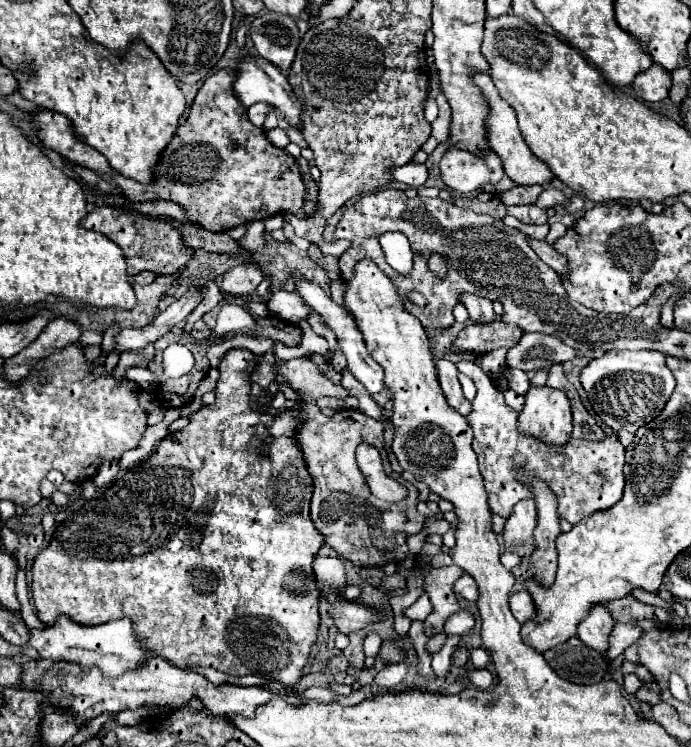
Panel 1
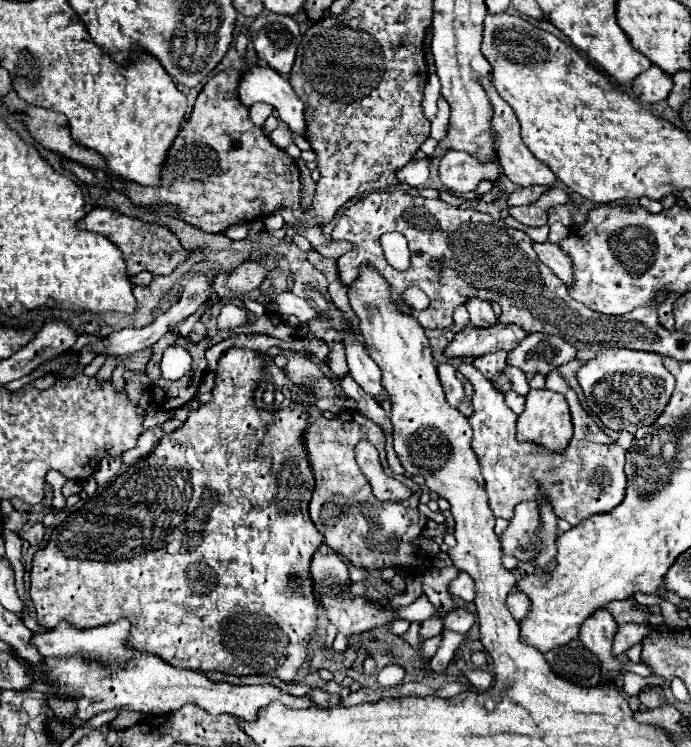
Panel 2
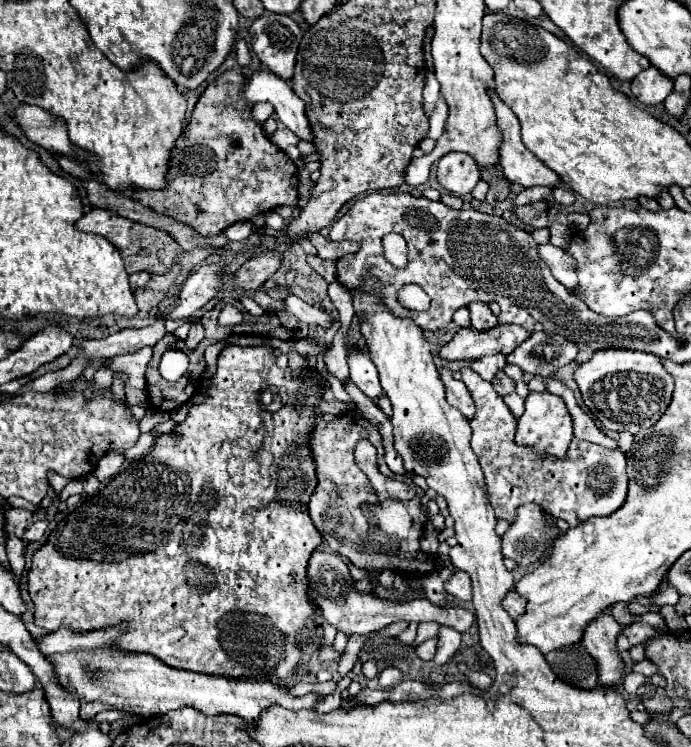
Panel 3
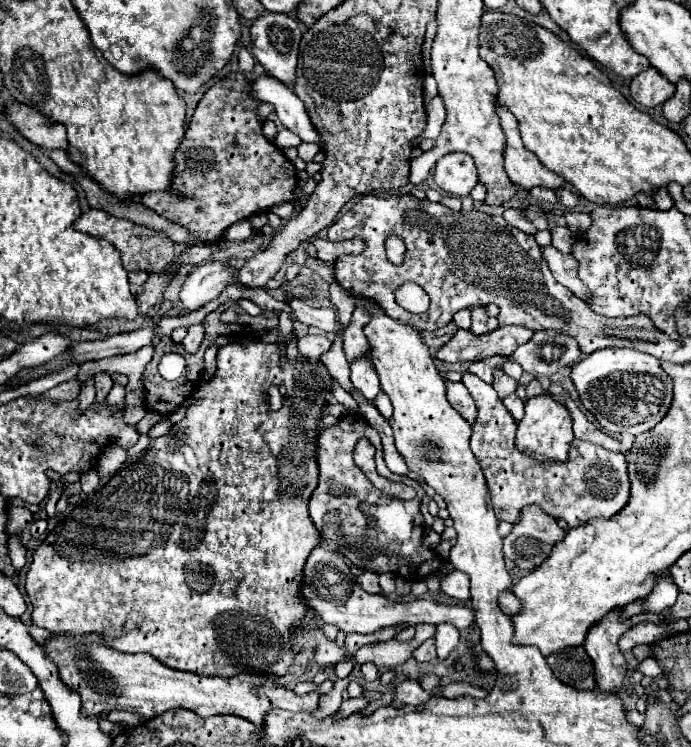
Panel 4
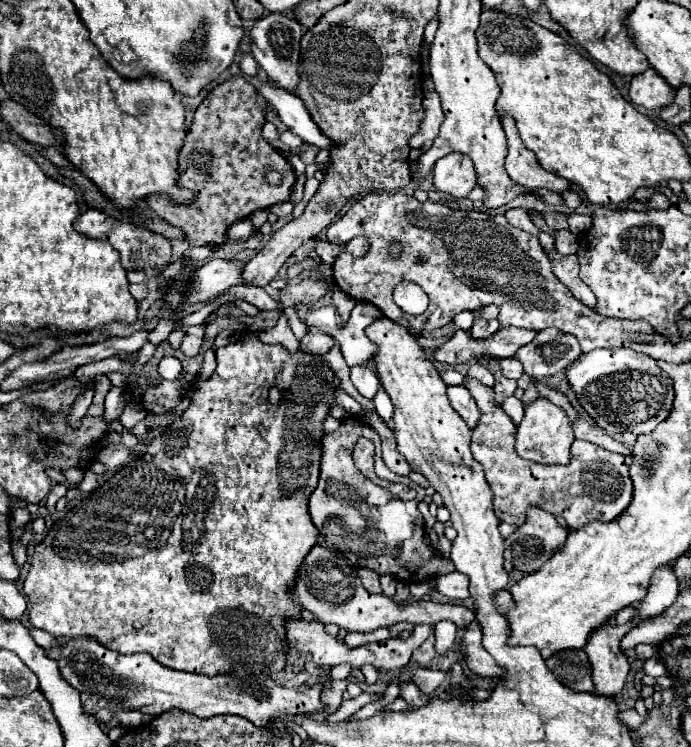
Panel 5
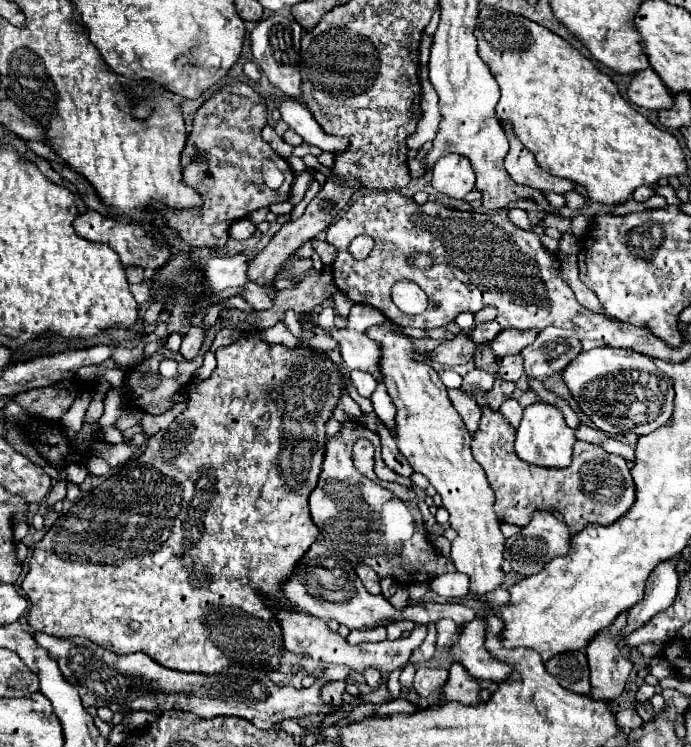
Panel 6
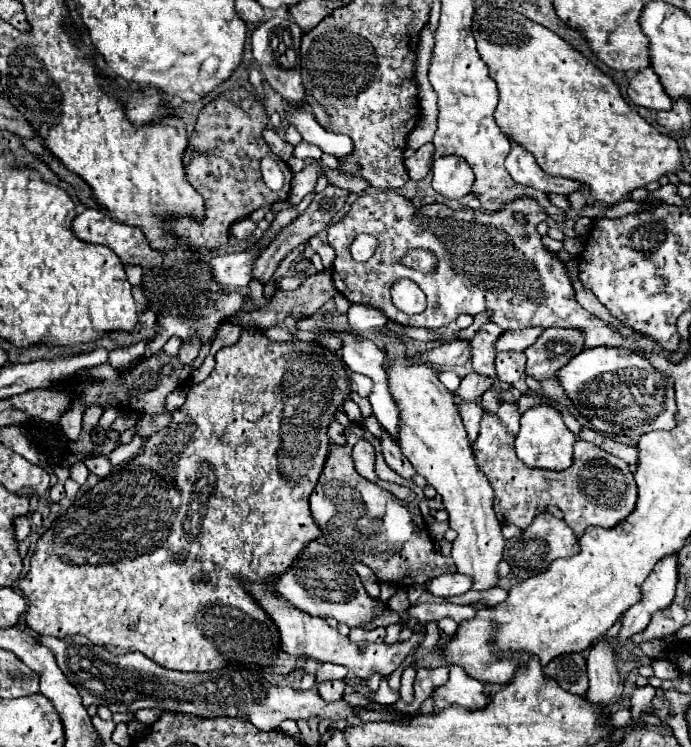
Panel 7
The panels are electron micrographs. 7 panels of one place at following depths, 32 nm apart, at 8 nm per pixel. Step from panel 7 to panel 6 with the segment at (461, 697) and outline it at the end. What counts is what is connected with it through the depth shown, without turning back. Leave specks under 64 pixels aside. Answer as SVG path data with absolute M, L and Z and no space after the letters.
M454 662L450 666L450 678L442 686L442 692L440 692L440 700L438 702L440 704L460 702L464 706L474 706L474 704L484 702L480 698L480 690L482 690L482 686L472 676L468 676L468 672L460 664Z

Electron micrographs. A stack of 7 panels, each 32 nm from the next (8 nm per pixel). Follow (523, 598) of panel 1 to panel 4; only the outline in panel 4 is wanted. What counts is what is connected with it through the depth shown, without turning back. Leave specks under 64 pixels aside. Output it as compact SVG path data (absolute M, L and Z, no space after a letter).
M508 590L508 592L500 594L500 600L498 600L498 606L500 606L500 610L502 610L504 614L512 616L514 612L518 612L518 610L520 610L520 600L516 600L516 596L512 596L512 592Z

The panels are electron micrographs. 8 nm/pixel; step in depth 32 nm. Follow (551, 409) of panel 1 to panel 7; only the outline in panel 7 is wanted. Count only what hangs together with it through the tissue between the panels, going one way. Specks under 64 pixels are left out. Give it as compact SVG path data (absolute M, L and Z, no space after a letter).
M540 404L530 408L520 416L520 432L516 436L516 454L528 468L544 468L544 470L566 470L572 466L572 446L576 436L566 428L562 414L548 406Z

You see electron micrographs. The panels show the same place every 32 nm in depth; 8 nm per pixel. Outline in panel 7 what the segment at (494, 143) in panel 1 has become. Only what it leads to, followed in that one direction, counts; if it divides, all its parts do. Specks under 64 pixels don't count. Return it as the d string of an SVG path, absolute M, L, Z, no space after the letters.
M512 144L512 150L506 158L506 168L508 168L514 182L524 184L524 186L532 186L532 188L542 190L546 194L556 192L556 194L566 194L568 196L568 194L582 188L582 184L578 184L576 180L544 174L544 170L534 162L530 152L526 152L520 146L514 148L514 144Z

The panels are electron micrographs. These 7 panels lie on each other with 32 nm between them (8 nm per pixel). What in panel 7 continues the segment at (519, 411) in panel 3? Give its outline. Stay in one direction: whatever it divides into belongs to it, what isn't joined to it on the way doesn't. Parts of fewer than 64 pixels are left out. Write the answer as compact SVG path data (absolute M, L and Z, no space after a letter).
M500 404L500 408L498 408L498 420L504 424L504 426L508 426L506 430L512 434L512 436L516 436L518 434L518 420L520 420L520 414L518 414L518 410L516 410L516 404Z

